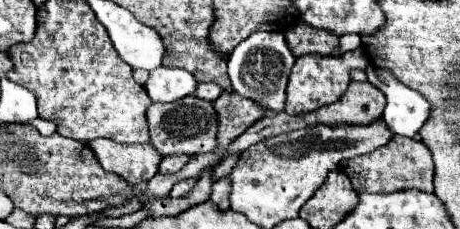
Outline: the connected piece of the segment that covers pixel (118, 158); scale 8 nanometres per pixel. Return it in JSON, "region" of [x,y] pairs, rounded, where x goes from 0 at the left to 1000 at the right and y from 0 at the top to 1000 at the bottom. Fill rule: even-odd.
{"region":[[[211,603],[193,620],[211,672],[220,725],[280,803],[307,803],[341,760],[350,681],[328,629],[250,629],[233,603]]]}

